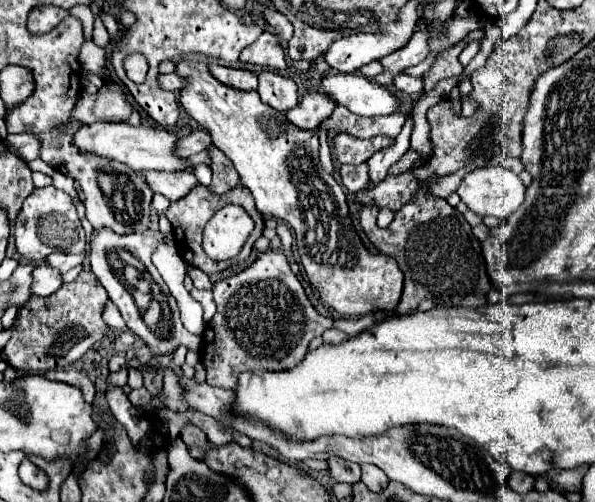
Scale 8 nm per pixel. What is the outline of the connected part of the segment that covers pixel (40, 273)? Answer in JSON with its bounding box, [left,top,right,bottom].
[31,262,63,292]

